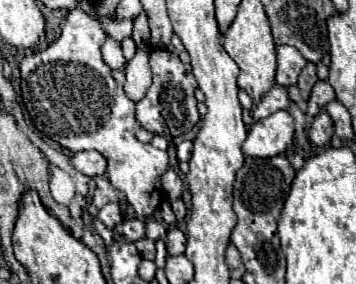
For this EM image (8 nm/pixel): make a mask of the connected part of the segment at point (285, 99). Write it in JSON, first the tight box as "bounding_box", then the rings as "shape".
{"bounding_box":[254,85,290,121],"shape":[[[274,85],[268,93],[266,93],[266,97],[262,97],[262,101],[260,101],[260,105],[256,105],[256,109],[254,109],[254,121],[258,121],[258,119],[264,119],[264,117],[268,117],[270,113],[274,113],[274,111],[280,111],[280,109],[288,109],[290,107],[290,97],[288,97],[288,89],[284,89],[282,85]]]}

